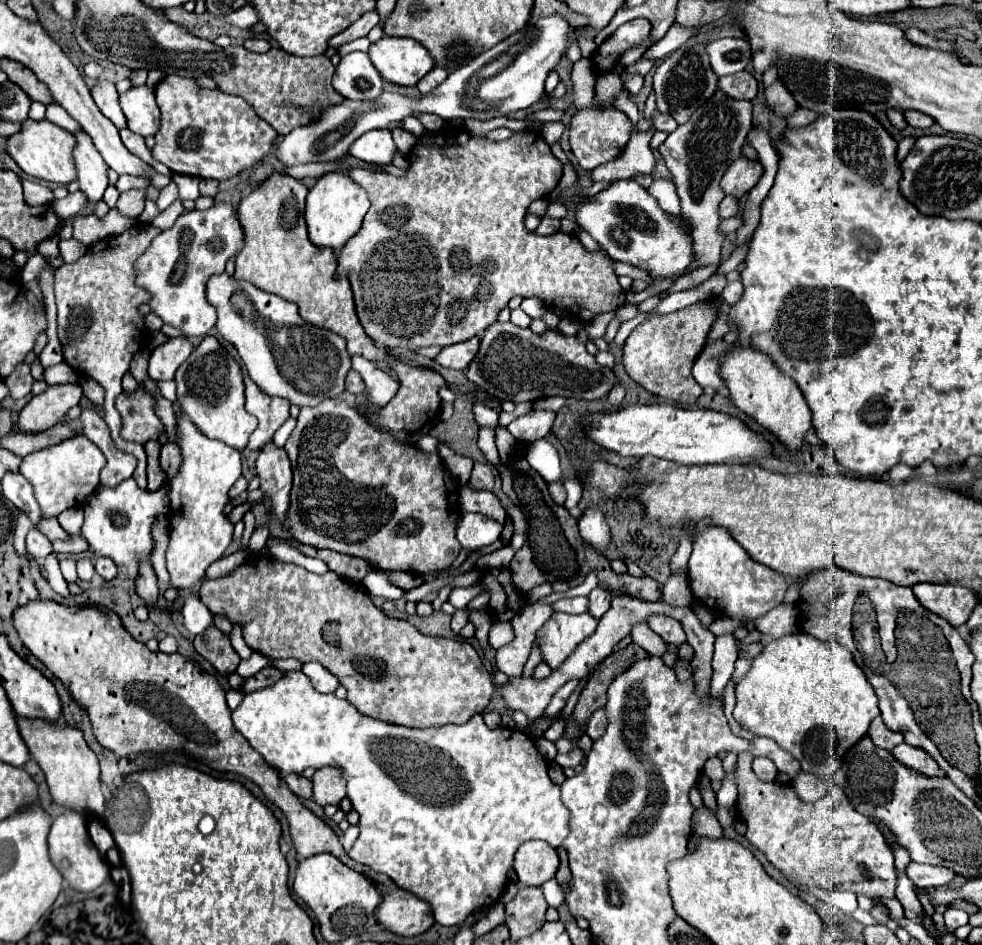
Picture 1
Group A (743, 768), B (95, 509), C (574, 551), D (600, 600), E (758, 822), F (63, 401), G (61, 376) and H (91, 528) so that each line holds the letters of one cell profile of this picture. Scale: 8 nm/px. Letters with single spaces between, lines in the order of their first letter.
A E
B H
C
D
F
G

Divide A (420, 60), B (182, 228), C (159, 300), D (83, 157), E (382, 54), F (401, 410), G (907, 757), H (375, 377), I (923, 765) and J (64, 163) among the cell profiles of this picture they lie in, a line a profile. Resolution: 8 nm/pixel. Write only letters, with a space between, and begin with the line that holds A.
A E
B C
D
F
G I
H
J

